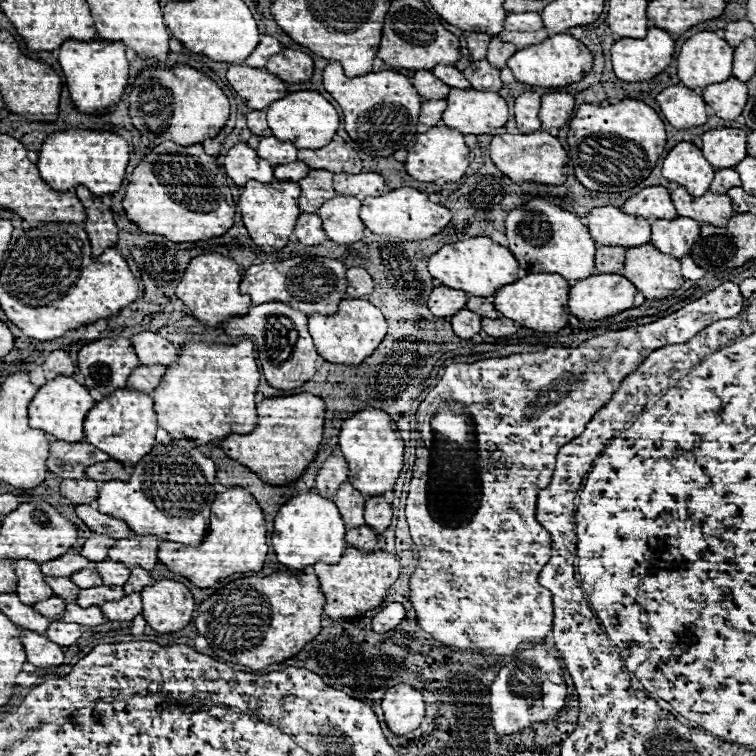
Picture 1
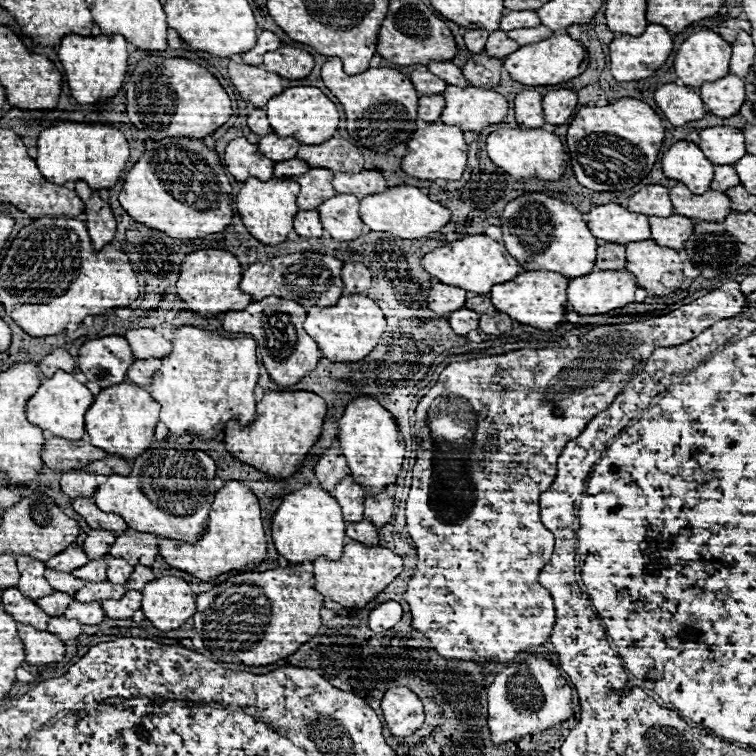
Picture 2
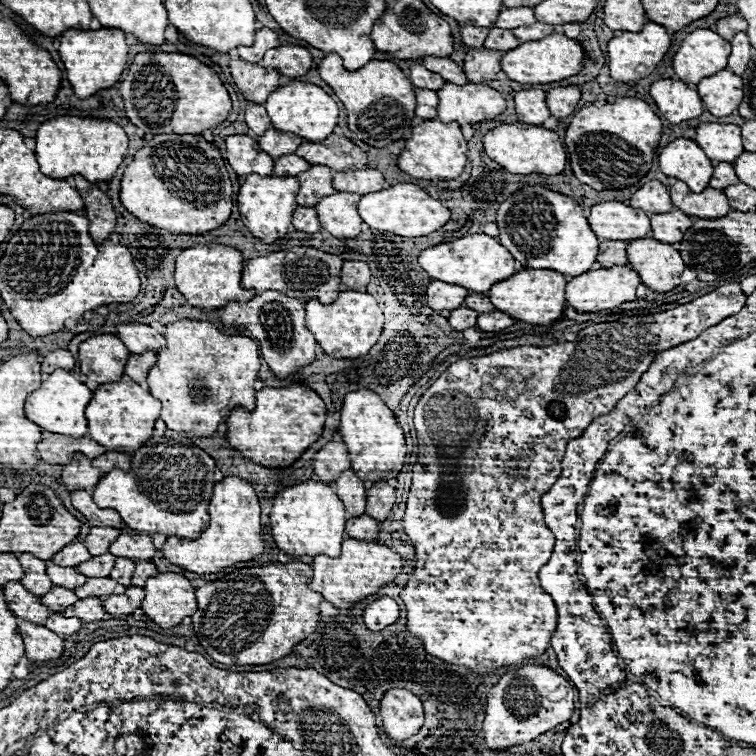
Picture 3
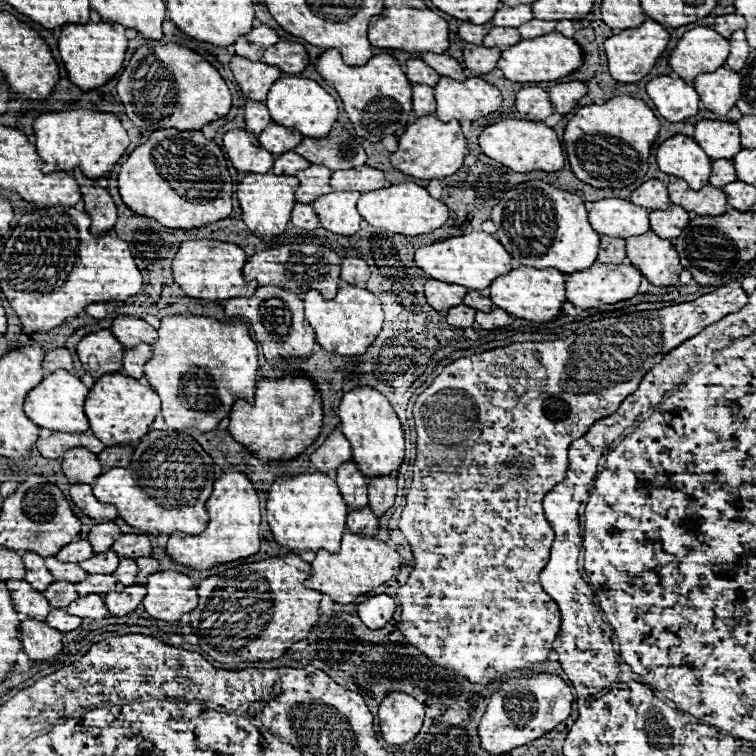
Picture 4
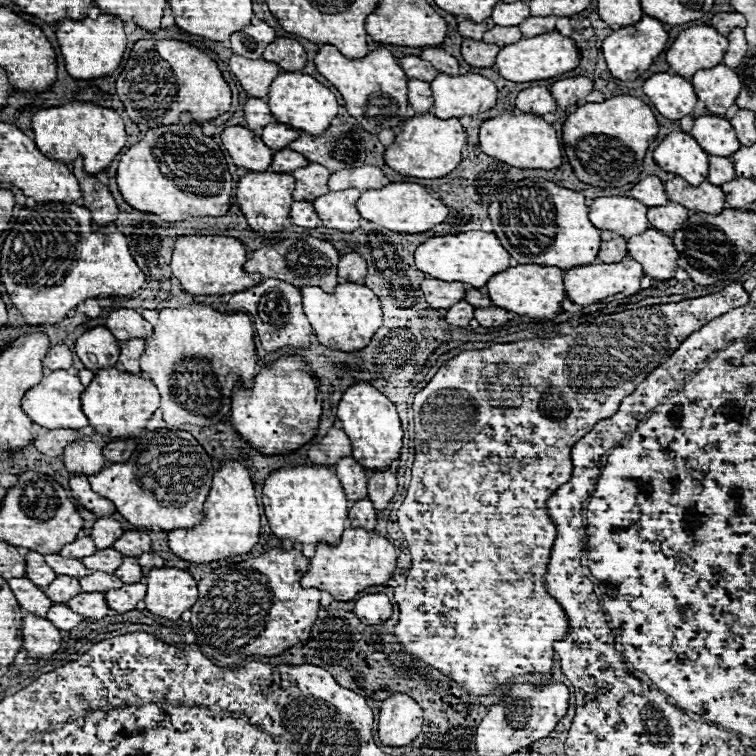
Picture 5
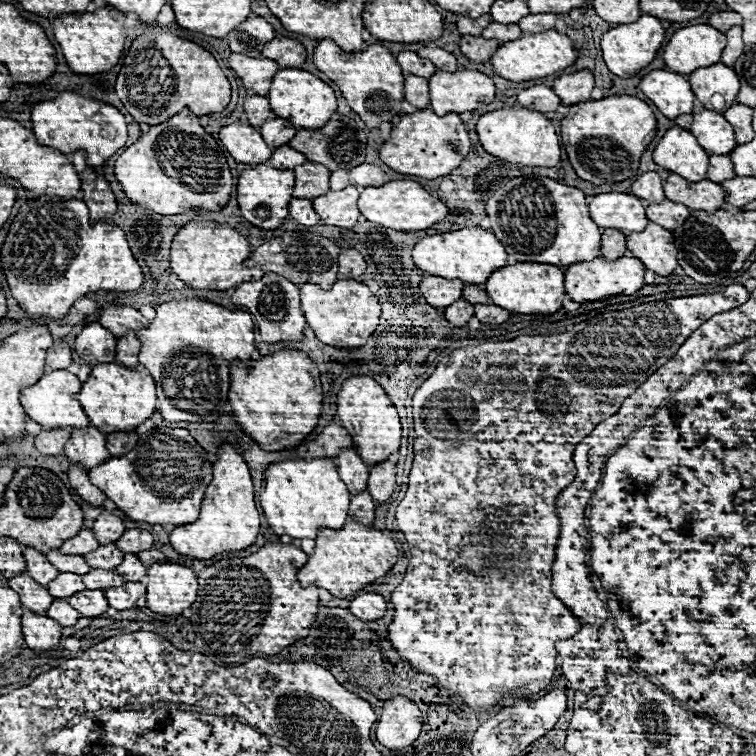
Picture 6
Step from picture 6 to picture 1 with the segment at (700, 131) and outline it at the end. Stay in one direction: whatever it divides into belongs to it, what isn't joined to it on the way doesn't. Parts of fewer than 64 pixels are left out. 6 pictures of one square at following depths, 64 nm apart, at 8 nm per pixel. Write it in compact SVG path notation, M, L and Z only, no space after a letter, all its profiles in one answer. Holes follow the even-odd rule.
M714 128L702 134L702 152L716 168L734 168L746 156L746 132L738 128Z

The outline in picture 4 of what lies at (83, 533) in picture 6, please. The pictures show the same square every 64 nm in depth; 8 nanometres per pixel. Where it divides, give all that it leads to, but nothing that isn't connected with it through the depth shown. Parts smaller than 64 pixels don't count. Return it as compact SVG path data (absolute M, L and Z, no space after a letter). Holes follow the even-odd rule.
M76 540L72 544L66 544L56 558L62 562L78 562L78 560L86 560L86 556L92 556L92 546L88 540Z

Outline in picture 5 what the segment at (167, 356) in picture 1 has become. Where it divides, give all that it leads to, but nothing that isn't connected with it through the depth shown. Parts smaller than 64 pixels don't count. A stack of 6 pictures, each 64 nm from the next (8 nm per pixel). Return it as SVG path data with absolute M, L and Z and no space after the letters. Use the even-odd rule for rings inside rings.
M118 308L112 310L106 320L104 326L120 340L126 342L130 338L146 338L152 334L152 324L148 320L144 320L136 310L130 308Z

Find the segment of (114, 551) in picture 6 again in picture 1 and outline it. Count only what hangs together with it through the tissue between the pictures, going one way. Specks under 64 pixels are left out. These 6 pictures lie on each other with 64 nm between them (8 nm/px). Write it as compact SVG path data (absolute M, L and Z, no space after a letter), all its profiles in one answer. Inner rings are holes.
M86 568L80 572L74 572L74 576L70 576L74 580L74 584L78 584L80 588L90 588L90 586L98 586L102 584L102 576L98 576L96 568Z

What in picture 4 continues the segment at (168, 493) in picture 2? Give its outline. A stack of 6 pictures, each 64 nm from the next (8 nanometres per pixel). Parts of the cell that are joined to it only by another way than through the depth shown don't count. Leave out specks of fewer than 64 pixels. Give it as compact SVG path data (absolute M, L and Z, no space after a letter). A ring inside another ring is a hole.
M154 430L148 432L138 442L128 468L110 468L108 472L100 474L94 480L92 490L94 496L104 504L114 504L118 508L120 518L126 520L126 524L138 528L142 534L172 534L178 530L186 534L198 534L204 532L208 524L204 504L210 498L212 484L214 484L214 462L192 436L174 430Z

